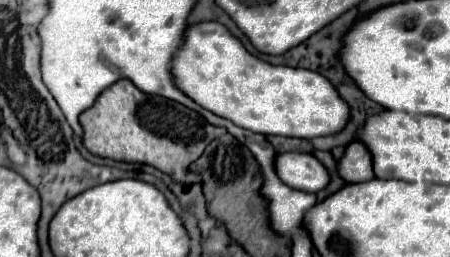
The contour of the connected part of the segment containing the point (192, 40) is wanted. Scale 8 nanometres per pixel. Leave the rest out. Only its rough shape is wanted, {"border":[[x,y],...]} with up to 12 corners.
{"border":[[219,22],[189,24],[175,86],[251,132],[335,134],[327,78],[251,56]]}

